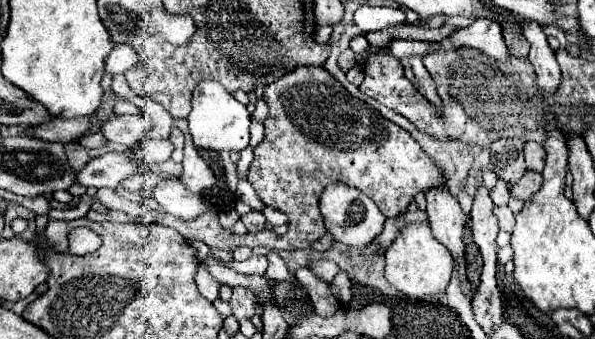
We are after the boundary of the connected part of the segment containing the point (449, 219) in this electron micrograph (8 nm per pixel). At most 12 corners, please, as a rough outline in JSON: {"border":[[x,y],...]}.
{"border":[[447,187],[431,189],[431,231],[459,265],[463,293],[475,291],[465,271],[463,227],[467,215]]}

